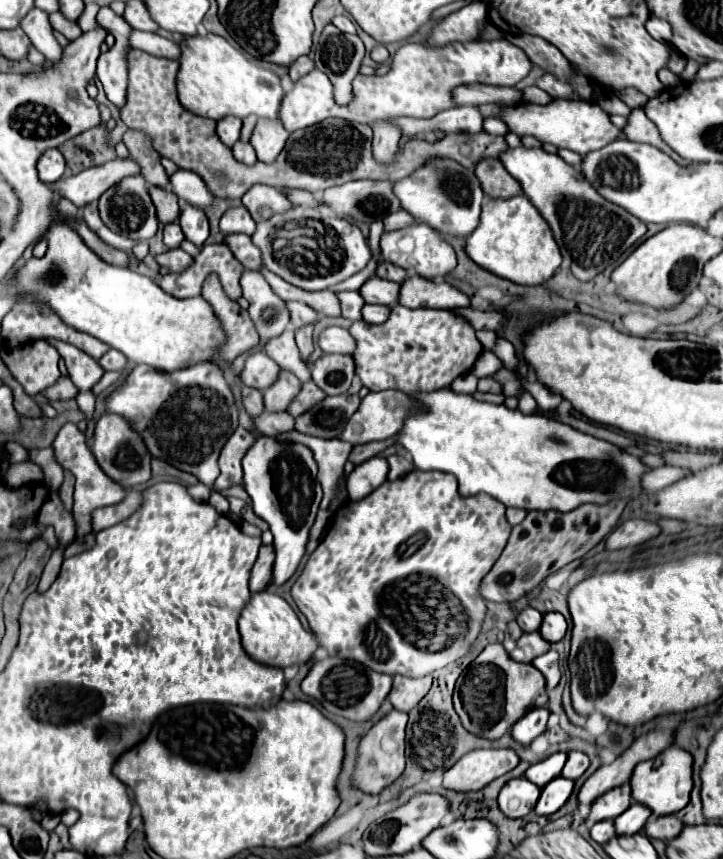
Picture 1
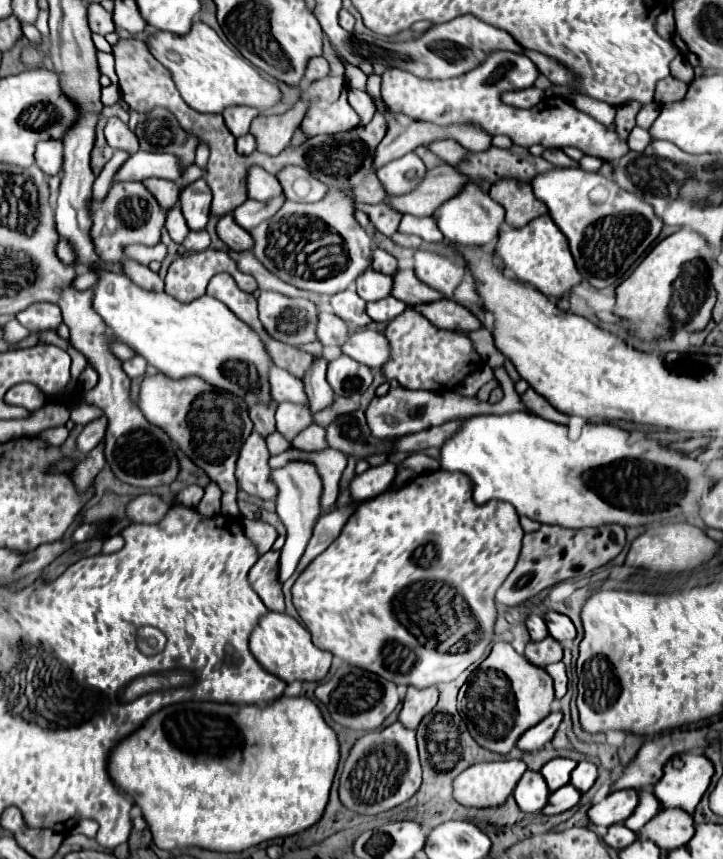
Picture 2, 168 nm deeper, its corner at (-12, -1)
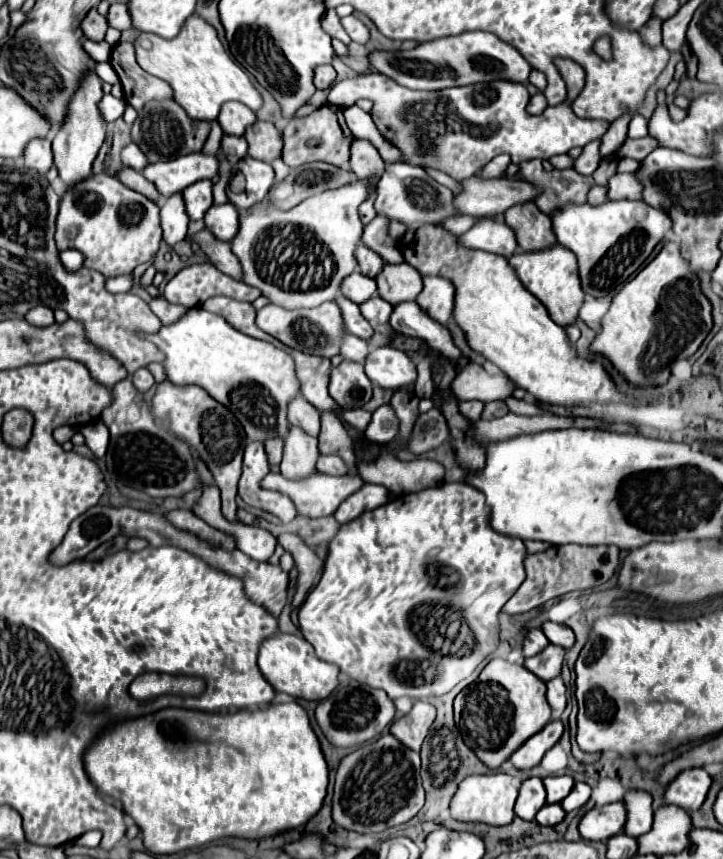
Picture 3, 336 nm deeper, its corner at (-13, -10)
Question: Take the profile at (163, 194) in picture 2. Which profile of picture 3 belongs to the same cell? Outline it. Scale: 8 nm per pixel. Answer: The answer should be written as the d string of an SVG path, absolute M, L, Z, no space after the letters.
M121 168L121 170L117 172L117 178L119 178L125 186L129 186L131 190L141 192L143 196L147 196L149 200L153 200L153 202L159 200L159 192L157 192L157 188L155 188L149 180L145 180L141 172L131 170L131 168Z

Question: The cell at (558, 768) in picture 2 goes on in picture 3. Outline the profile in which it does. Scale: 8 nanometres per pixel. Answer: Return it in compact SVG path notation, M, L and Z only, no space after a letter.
M551 776L543 780L545 790L547 790L547 804L559 804L573 788L573 778L571 776Z

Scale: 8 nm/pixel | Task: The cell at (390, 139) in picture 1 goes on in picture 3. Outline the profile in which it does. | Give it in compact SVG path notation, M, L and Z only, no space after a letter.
M387 164L385 174L377 184L377 214L383 214L391 220L397 220L405 226L421 226L421 224L441 224L451 216L459 216L453 212L453 192L439 182L435 182L423 168L415 168L409 164Z

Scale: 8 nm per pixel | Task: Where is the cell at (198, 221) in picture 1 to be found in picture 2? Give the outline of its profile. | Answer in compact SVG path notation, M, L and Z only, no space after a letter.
M198 179L192 185L182 189L180 207L192 231L206 231L208 215L210 215L210 199L212 195L204 179Z

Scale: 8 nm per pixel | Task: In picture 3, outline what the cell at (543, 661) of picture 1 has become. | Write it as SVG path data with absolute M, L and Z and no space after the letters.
M559 676L547 682L547 700L549 700L551 708L553 708L551 720L559 720L563 710L565 710L565 700L567 700L565 698L565 684L563 684L563 680Z

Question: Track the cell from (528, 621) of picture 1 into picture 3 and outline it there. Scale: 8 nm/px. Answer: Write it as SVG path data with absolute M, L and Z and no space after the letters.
M529 630L527 638L523 642L523 656L531 658L531 656L539 654L547 644L549 644L549 640L543 636L541 630Z

